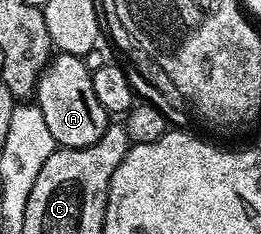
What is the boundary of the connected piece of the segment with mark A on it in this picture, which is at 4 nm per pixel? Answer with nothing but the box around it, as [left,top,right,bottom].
[35,53,110,148]

